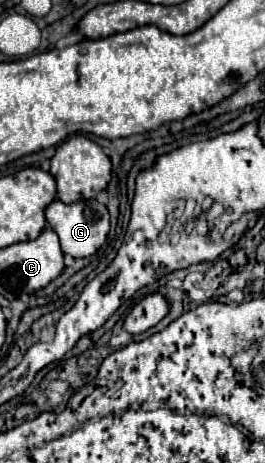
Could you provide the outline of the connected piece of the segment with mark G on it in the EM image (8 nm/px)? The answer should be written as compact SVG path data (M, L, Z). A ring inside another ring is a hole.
M54 199L48 209L46 209L46 221L48 225L58 233L62 251L70 257L90 257L94 255L106 241L110 221L108 221L108 209L98 203L96 199L92 201L80 201L80 203L62 203L60 199Z

